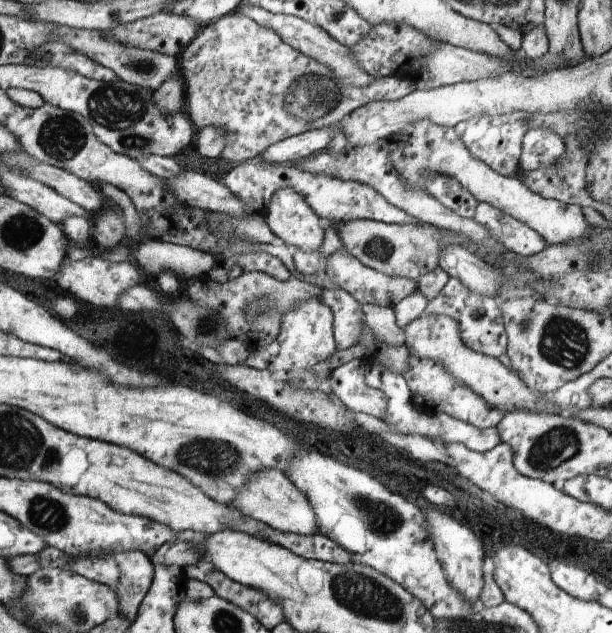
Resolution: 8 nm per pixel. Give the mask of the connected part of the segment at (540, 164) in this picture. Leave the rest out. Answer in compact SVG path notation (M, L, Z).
M538 127L529 129L522 139L522 155L519 159L520 173L546 169L554 165L565 152L565 143L556 131Z

